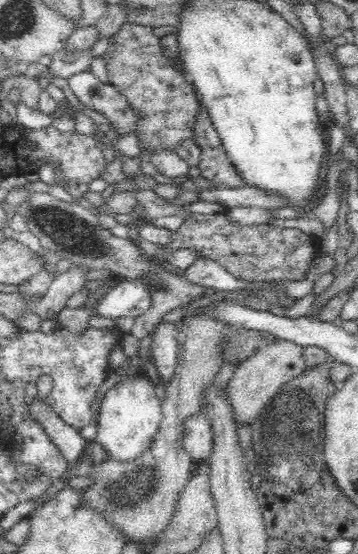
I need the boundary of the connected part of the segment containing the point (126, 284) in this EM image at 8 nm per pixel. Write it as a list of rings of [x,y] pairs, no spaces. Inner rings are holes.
[[[121,279],[121,283],[113,285],[105,295],[102,296],[93,315],[97,319],[119,319],[119,317],[142,316],[151,307],[151,296],[142,279]]]

